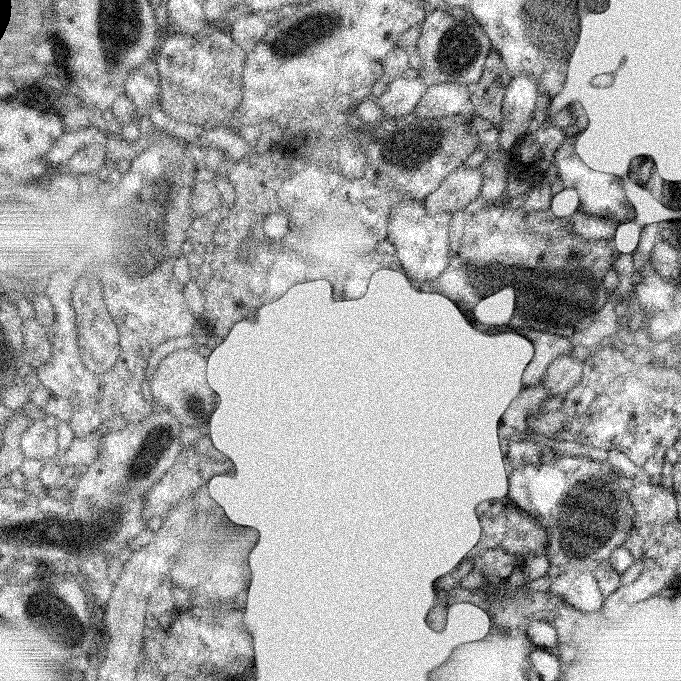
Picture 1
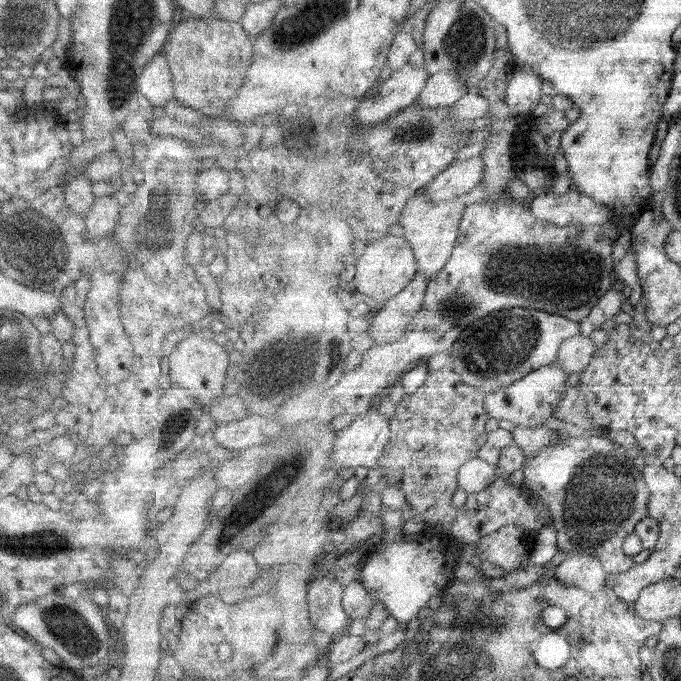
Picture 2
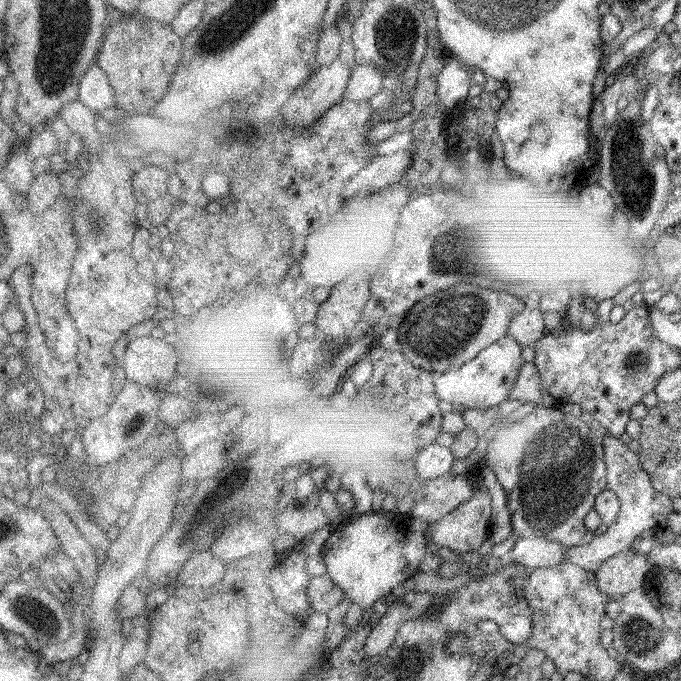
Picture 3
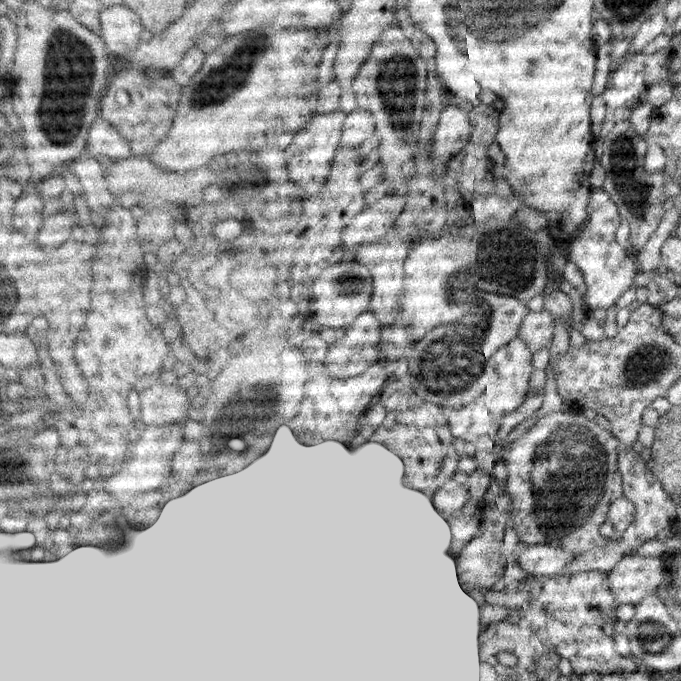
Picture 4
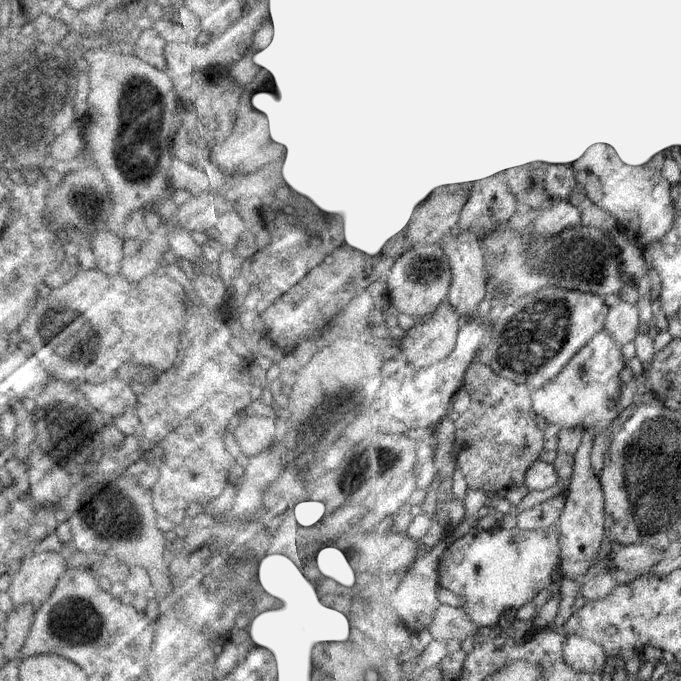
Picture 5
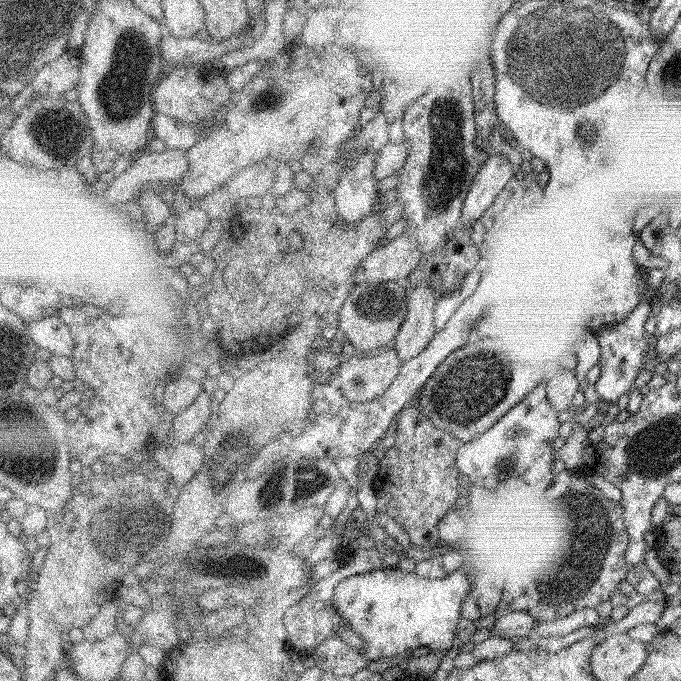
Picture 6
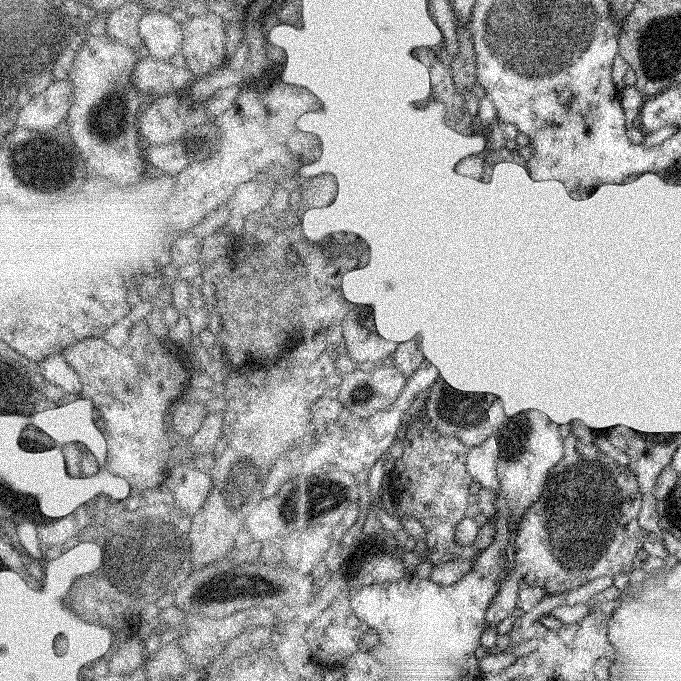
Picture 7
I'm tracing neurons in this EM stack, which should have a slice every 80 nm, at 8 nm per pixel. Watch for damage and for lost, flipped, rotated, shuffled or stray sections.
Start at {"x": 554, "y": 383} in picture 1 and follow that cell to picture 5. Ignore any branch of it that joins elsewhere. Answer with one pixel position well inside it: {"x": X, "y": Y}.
{"x": 623, "y": 323}

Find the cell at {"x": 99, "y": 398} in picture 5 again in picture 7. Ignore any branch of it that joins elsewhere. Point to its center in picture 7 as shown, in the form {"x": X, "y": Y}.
{"x": 53, "y": 369}

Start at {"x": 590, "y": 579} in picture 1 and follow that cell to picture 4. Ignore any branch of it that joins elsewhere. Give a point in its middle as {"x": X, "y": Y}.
{"x": 541, "y": 560}

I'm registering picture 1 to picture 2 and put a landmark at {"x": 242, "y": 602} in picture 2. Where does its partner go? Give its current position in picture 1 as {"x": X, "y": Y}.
{"x": 229, "y": 618}

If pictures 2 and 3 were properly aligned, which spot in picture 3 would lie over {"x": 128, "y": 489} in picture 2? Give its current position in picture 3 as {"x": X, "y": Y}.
{"x": 82, "y": 469}

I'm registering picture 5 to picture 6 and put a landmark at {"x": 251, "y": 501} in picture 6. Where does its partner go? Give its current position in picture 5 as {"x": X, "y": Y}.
{"x": 339, "y": 490}

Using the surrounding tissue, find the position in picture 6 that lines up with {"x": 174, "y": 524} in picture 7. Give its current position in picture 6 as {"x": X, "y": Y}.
{"x": 160, "y": 499}

